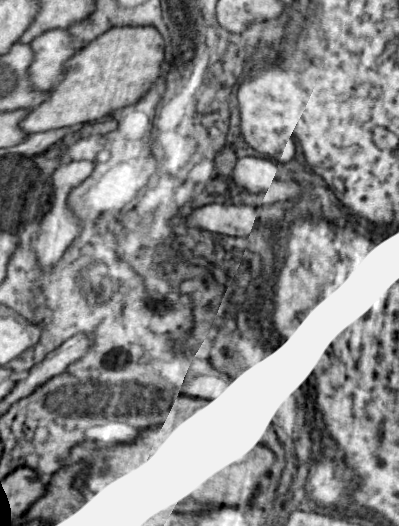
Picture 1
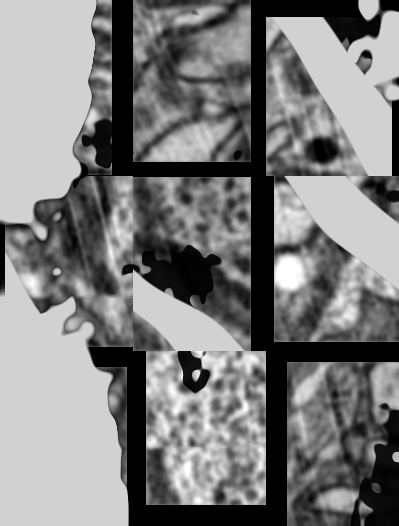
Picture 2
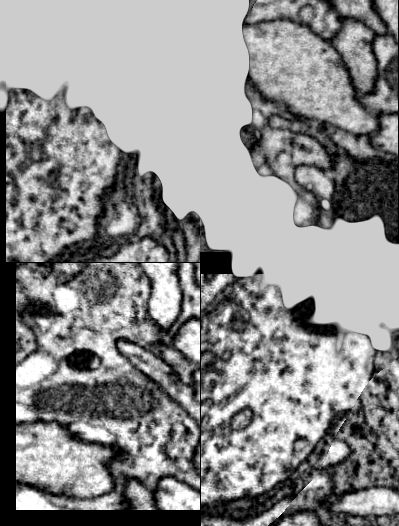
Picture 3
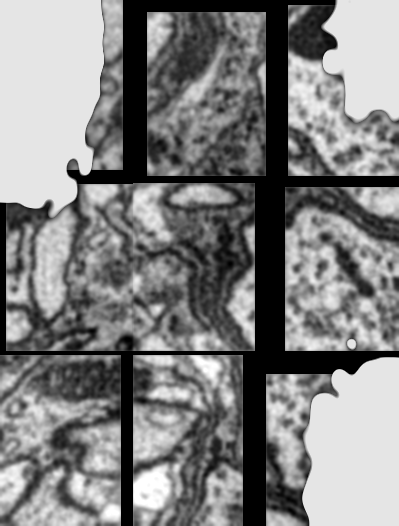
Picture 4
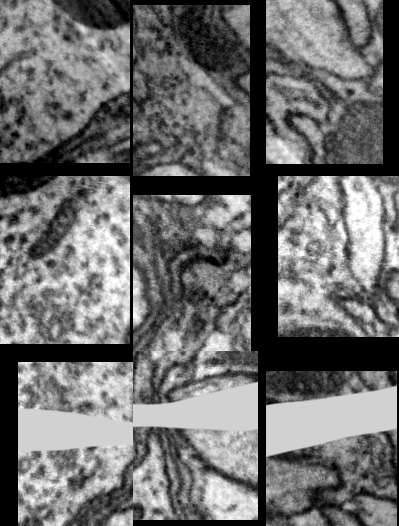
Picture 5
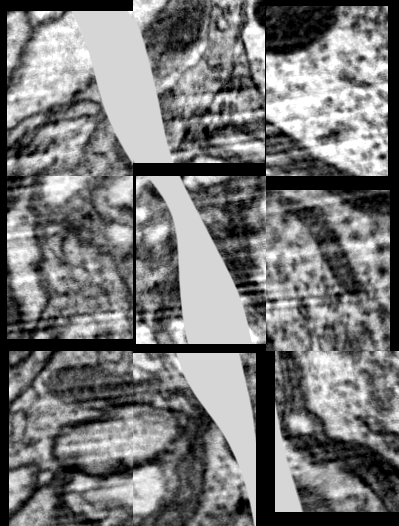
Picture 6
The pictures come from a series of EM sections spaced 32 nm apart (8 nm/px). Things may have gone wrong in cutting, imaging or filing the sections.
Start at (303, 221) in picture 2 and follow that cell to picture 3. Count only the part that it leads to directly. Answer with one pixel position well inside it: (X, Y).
(45, 456)

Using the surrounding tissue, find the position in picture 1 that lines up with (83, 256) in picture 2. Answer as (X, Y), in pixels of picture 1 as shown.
(248, 320)

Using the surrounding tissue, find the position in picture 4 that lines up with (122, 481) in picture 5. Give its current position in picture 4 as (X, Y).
(278, 483)

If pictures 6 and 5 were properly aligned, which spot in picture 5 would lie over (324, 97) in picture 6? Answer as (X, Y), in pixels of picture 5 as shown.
(60, 69)

